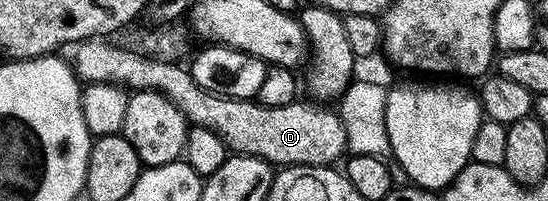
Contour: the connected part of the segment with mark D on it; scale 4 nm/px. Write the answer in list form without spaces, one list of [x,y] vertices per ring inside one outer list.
[[[94,38],[82,40],[80,44],[72,49],[71,67],[77,73],[78,81],[85,84],[119,84],[133,92],[155,91],[166,96],[182,112],[190,125],[211,130],[221,139],[230,153],[239,156],[254,156],[263,158],[268,164],[274,166],[292,166],[302,164],[303,166],[315,166],[324,168],[336,165],[346,155],[345,131],[340,115],[333,112],[332,107],[318,106],[316,103],[301,104],[294,102],[287,106],[267,106],[252,100],[236,100],[230,96],[220,96],[214,92],[203,90],[199,82],[189,73],[188,67],[172,64],[169,58],[156,58],[142,51],[131,52],[127,48],[120,48],[117,44],[109,44],[108,39]]]

